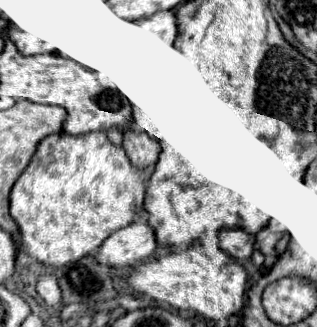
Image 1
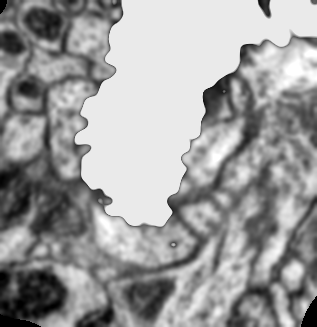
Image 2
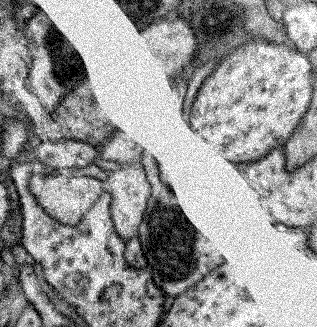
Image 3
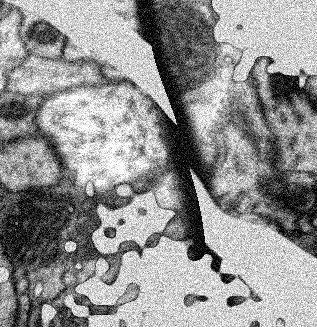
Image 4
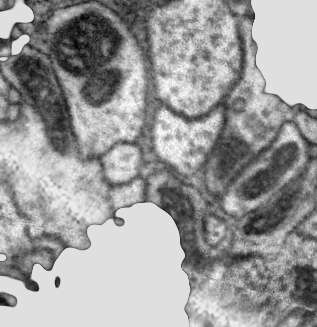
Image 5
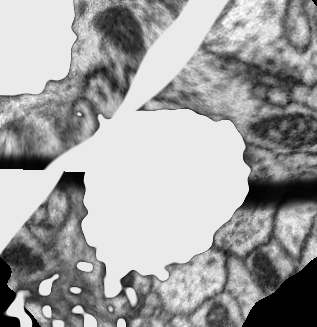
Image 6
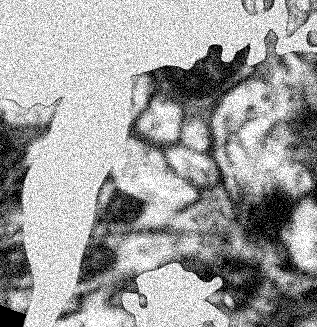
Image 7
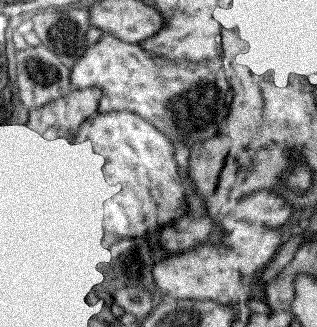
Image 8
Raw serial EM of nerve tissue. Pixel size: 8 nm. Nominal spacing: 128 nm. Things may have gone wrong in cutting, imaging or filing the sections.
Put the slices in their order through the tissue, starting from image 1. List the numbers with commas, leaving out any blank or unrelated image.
1, 8, 3, 2, 4, 7, 6, 5

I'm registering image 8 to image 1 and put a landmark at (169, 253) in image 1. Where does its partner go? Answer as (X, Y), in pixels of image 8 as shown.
(214, 252)

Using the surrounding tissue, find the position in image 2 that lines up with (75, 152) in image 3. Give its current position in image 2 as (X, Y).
(213, 226)

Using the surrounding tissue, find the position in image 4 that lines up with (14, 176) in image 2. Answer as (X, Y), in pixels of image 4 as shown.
(48, 204)

